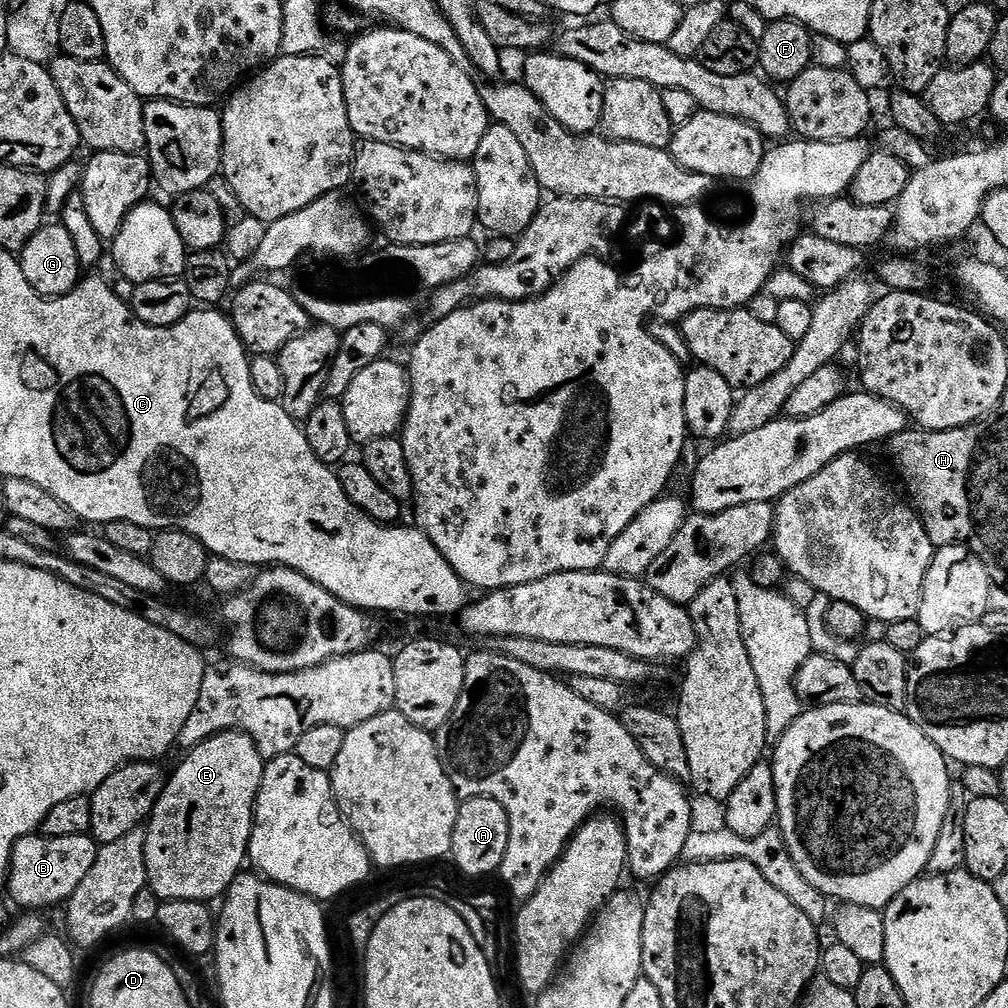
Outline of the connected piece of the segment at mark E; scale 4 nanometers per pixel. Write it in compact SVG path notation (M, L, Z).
M217 732L215 736L209 736L207 740L196 745L187 753L188 756L176 768L176 773L167 777L164 793L158 798L158 802L152 808L152 814L146 824L148 837L146 838L146 870L148 871L147 887L157 896L157 901L165 900L199 900L212 902L212 899L223 897L228 887L241 875L243 864L248 860L248 843L252 837L252 822L256 815L256 795L262 782L265 759L261 756L258 746L244 732Z

